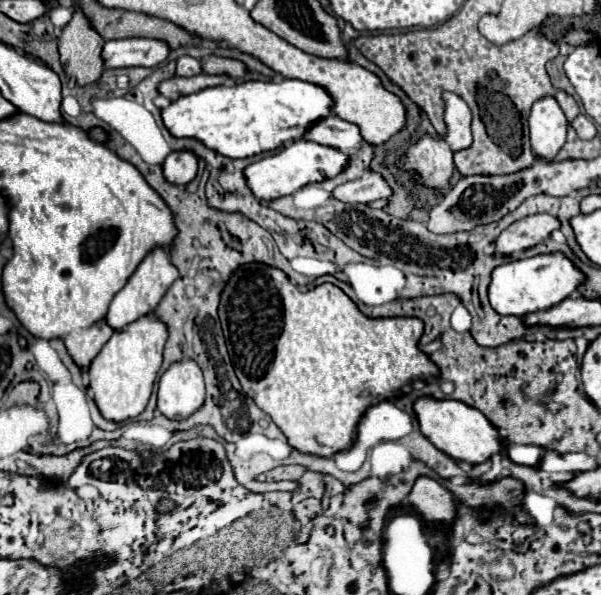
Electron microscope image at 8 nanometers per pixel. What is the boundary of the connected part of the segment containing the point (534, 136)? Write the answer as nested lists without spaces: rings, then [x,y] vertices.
[[[553,96],[539,98],[529,114],[529,130],[531,130],[531,146],[535,156],[545,162],[553,160],[559,148],[565,144],[565,134],[569,122],[559,102]]]

